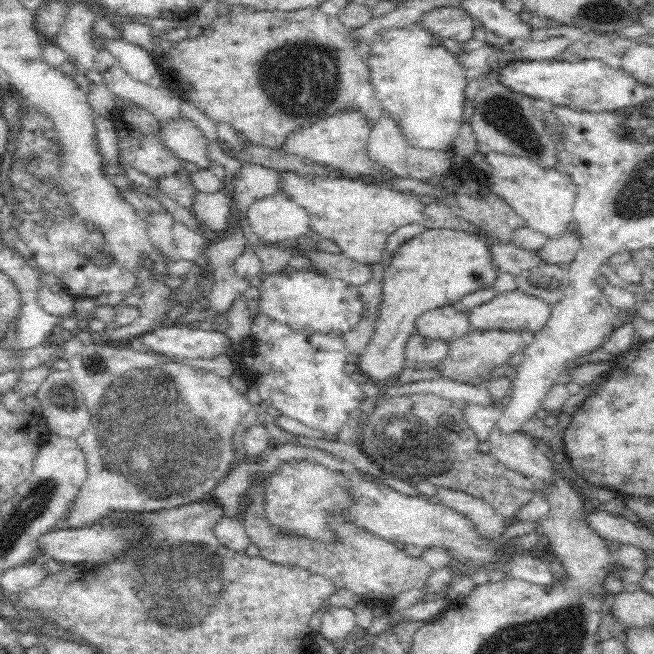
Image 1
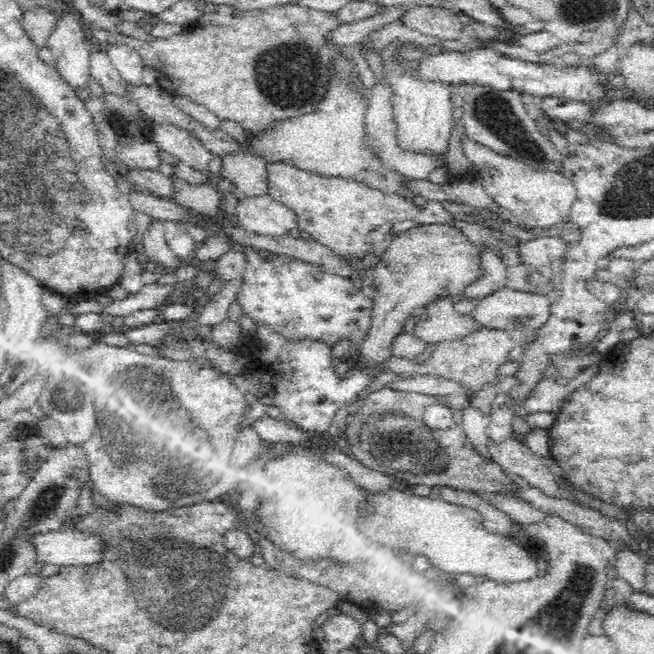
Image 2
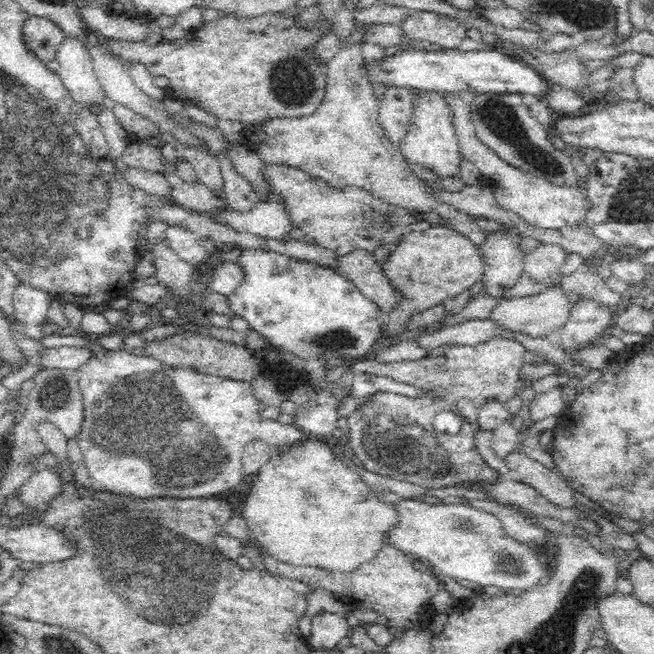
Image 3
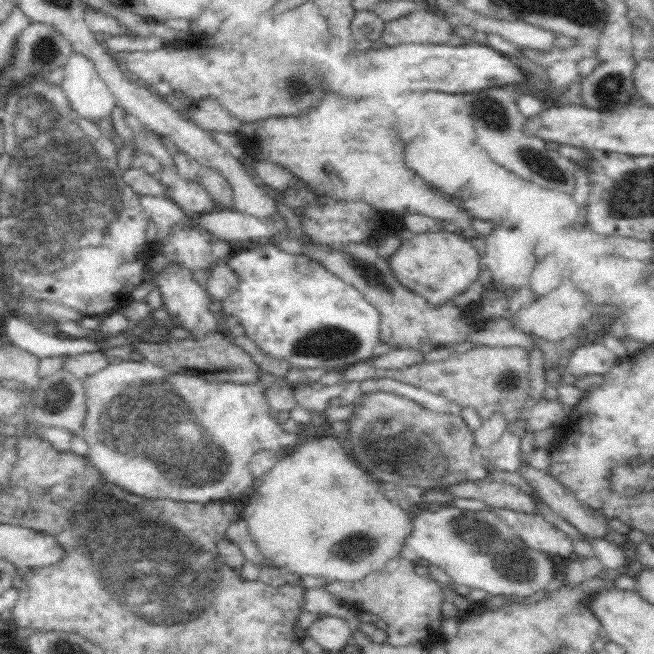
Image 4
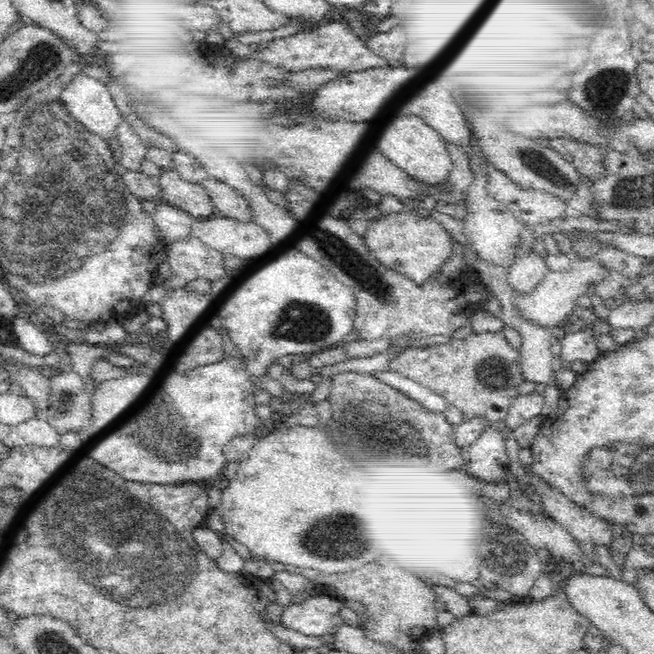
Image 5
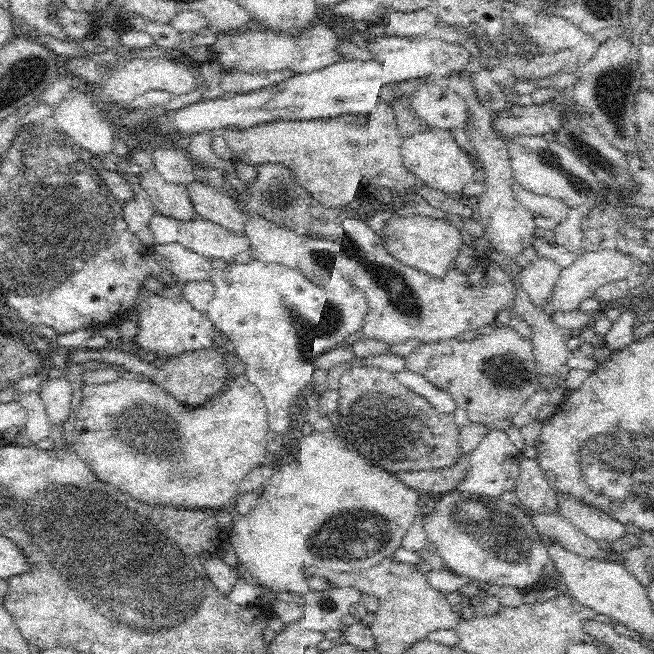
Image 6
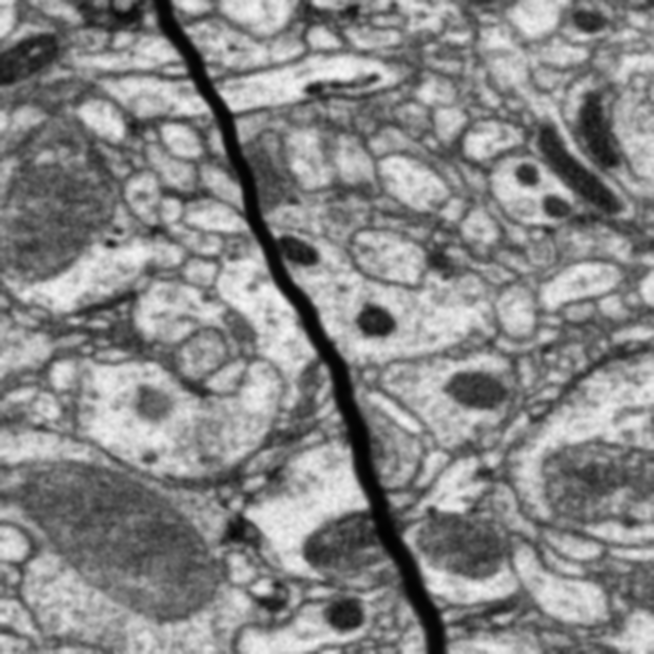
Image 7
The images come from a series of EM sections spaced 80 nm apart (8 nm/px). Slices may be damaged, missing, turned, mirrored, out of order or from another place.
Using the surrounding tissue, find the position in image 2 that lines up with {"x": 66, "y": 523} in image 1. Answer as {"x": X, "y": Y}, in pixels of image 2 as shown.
{"x": 74, "y": 527}

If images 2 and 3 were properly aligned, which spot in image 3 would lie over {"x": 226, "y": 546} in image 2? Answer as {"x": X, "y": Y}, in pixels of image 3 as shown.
{"x": 218, "y": 542}

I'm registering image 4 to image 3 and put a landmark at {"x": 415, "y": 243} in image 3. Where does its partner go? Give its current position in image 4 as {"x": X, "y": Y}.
{"x": 420, "y": 246}

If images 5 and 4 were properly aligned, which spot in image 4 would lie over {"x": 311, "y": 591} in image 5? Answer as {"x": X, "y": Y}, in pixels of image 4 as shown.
{"x": 327, "y": 603}

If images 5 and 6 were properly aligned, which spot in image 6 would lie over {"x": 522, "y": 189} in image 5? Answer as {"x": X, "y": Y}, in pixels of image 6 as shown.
{"x": 536, "y": 185}

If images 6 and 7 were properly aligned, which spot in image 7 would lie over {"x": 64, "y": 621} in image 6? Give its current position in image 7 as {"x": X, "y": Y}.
{"x": 85, "y": 608}

